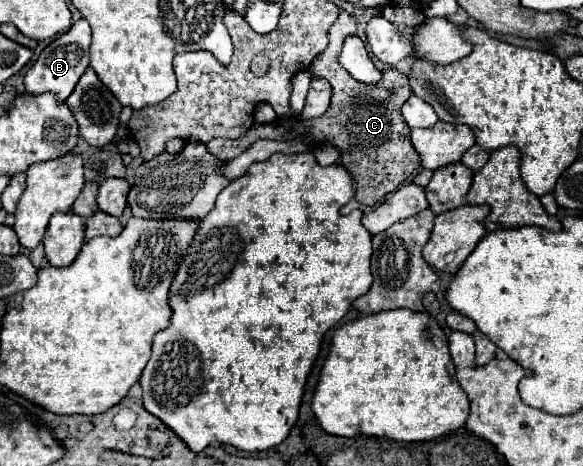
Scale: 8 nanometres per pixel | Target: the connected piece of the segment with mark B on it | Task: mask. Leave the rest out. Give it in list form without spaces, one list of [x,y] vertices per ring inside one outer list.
[[[81,18],[39,54],[39,60],[35,60],[33,66],[25,74],[25,92],[29,96],[53,92],[57,100],[65,102],[71,96],[73,88],[77,86],[81,74],[89,66],[89,44],[91,44],[91,26],[85,18]]]

